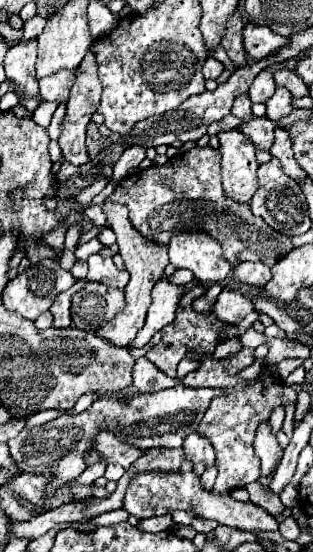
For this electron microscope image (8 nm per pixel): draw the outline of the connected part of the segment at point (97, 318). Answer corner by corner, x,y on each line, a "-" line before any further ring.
87,283
79,295
73,297
71,319
73,325
85,331
97,331
125,309
125,295
119,289
107,289
103,283

